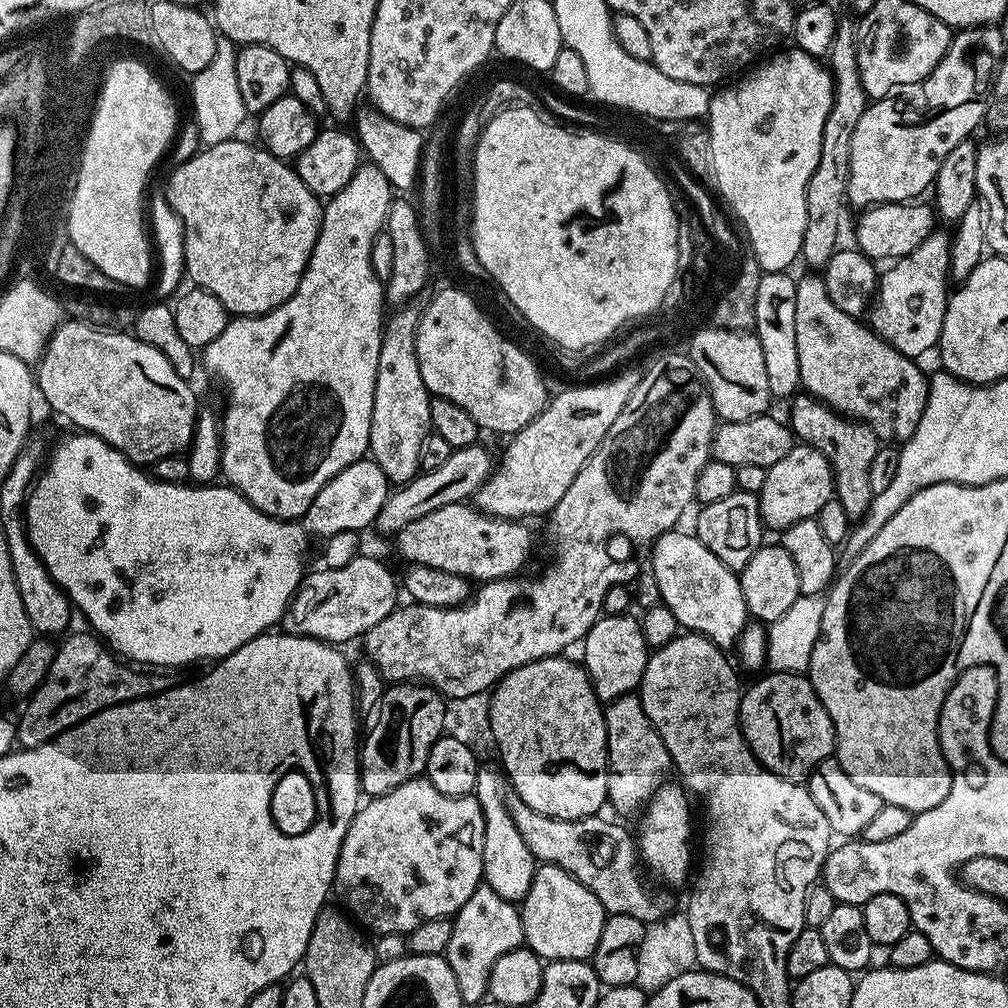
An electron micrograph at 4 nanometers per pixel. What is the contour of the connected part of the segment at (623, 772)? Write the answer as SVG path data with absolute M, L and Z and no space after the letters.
M629 694L607 701L604 708L608 739L608 798L607 803L620 816L635 817L649 798L665 783L664 776L673 767L670 754L658 731L643 710L639 695Z

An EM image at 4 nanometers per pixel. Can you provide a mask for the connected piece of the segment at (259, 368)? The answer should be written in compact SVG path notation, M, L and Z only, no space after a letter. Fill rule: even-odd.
M362 162L354 170L354 178L338 190L338 194L327 197L320 217L320 233L316 239L316 245L312 256L308 259L308 269L302 274L298 282L298 290L282 306L278 306L269 312L263 312L260 316L237 316L229 319L226 330L214 338L202 350L202 364L209 368L218 379L224 383L228 391L228 409L222 412L220 425L221 460L220 471L223 479L236 491L241 492L246 499L258 510L262 510L268 516L276 516L280 520L299 520L305 516L308 508L314 502L318 490L334 478L346 466L365 459L370 442L370 422L374 410L374 382L378 374L378 350L380 349L380 334L386 319L386 288L374 274L372 265L372 247L374 238L384 228L384 219L388 216L388 208L394 199L392 183L370 162Z

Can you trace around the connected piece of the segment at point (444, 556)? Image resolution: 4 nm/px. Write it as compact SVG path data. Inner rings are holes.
M471 503L451 504L450 506L442 506L442 510L434 510L434 514L426 514L426 518L418 518L418 522L410 522L410 526L406 526L406 530L402 530L394 537L396 548L405 556L408 564L421 564L422 566L430 566L434 570L446 570L455 576L464 576L469 582L487 582L489 580L505 580L507 576L514 576L525 571L524 563L532 556L532 532L528 529L527 523L518 520L504 520L501 516L488 516L481 512L479 508Z

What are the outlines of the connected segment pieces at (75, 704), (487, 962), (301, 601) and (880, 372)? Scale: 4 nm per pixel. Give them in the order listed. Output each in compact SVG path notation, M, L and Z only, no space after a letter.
M83 630L77 636L69 635L63 645L57 647L56 657L46 674L44 683L36 687L36 691L27 697L24 713L16 720L16 742L20 748L37 748L46 742L50 742L56 736L61 736L67 728L73 728L75 724L81 724L86 718L98 714L103 708L109 708L115 704L127 704L130 700L151 697L159 694L169 687L170 681L167 675L152 674L147 676L147 671L137 670L129 666L123 659L117 658L110 651L107 644L99 636L91 631Z
M481 882L466 898L466 906L462 906L451 917L452 929L450 942L446 946L443 957L447 960L454 974L454 982L458 982L458 994L465 1005L476 1004L488 996L488 972L510 950L524 944L524 931L519 907L513 901L502 898L490 886Z
M358 554L346 566L337 568L317 567L317 572L309 571L300 582L300 588L296 591L292 601L288 603L288 609L284 611L282 628L289 636L309 636L315 640L321 640L323 644L344 646L347 640L359 641L370 626L378 626L382 618L396 611L396 588L398 592L398 580L392 577L392 572L380 560L372 556Z
M808 274L812 276L799 277L796 280L796 297L794 303L797 308L794 309L794 338L798 342L798 370L800 371L800 388L807 395L812 396L816 400L821 400L827 408L833 408L834 411L840 413L841 416L848 417L849 420L855 420L859 423L870 426L870 430L874 430L877 440L881 442L891 442L893 445L903 445L905 440L909 440L914 434L914 430L918 430L918 422L924 413L926 406L926 398L928 397L928 381L929 377L924 376L924 372L919 368L917 361L910 356L903 356L898 350L894 350L894 346L890 346L882 337L876 335L871 327L860 325L861 321L857 317L846 314L842 310L838 310L838 306L834 306L834 302L830 302L830 298L826 294L826 286L824 285L824 277L820 274Z

